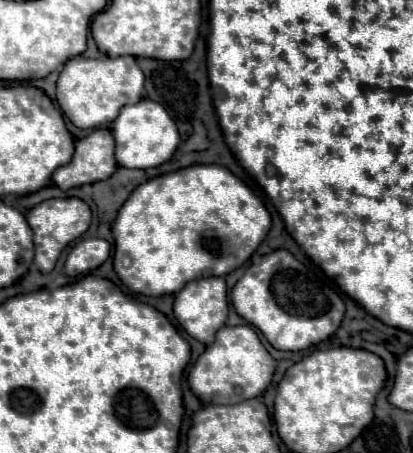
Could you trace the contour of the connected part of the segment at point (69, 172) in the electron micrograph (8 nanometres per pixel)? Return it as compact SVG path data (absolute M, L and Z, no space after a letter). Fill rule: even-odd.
M95 129L87 137L75 141L75 155L71 163L59 167L51 179L63 191L109 179L117 169L113 151L115 141L111 131Z

